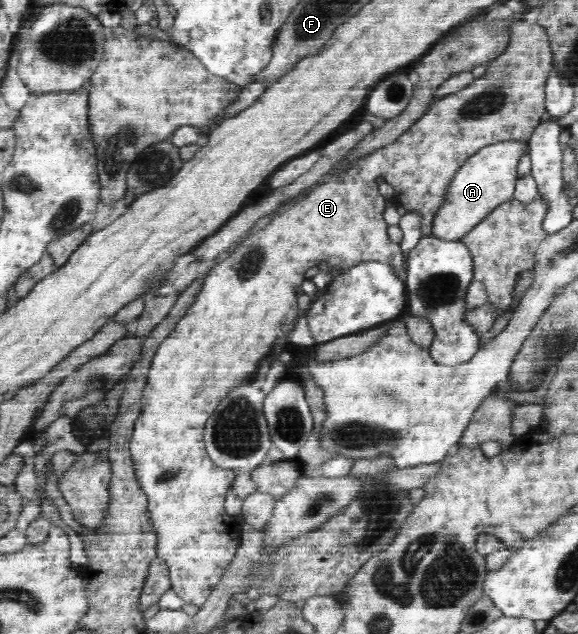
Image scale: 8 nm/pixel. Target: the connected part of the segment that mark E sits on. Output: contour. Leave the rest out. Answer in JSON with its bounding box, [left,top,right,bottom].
[129,18,553,608]

